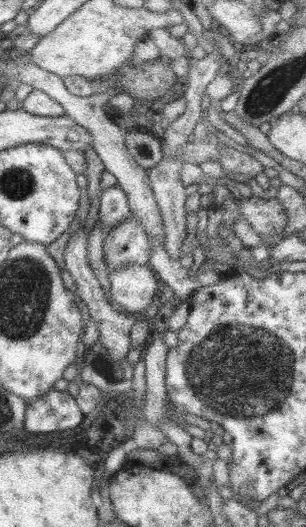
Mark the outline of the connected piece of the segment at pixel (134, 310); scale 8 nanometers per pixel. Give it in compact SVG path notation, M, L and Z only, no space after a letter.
M132 264L107 272L110 280L110 301L121 312L142 316L157 302L160 280L147 266Z

